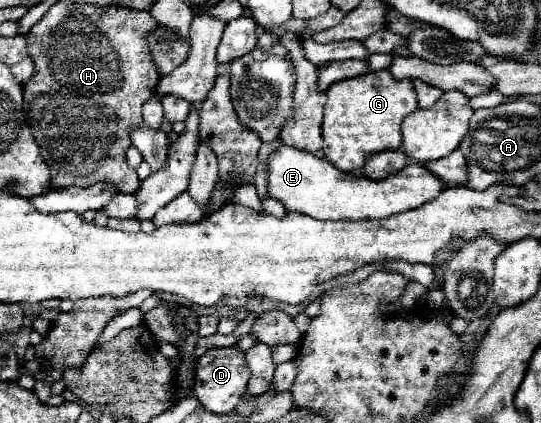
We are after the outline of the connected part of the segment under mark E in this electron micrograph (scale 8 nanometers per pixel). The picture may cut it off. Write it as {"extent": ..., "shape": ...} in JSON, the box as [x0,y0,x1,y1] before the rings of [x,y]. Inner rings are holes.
{"extent":[268,145,442,219],"shape":[[[282,145],[268,159],[268,193],[284,203],[288,211],[302,211],[316,219],[384,219],[408,209],[416,209],[422,203],[436,199],[442,191],[442,181],[428,173],[422,163],[408,163],[396,175],[388,179],[368,179],[362,175],[350,175],[336,169],[328,159],[318,159],[308,151]]]}

